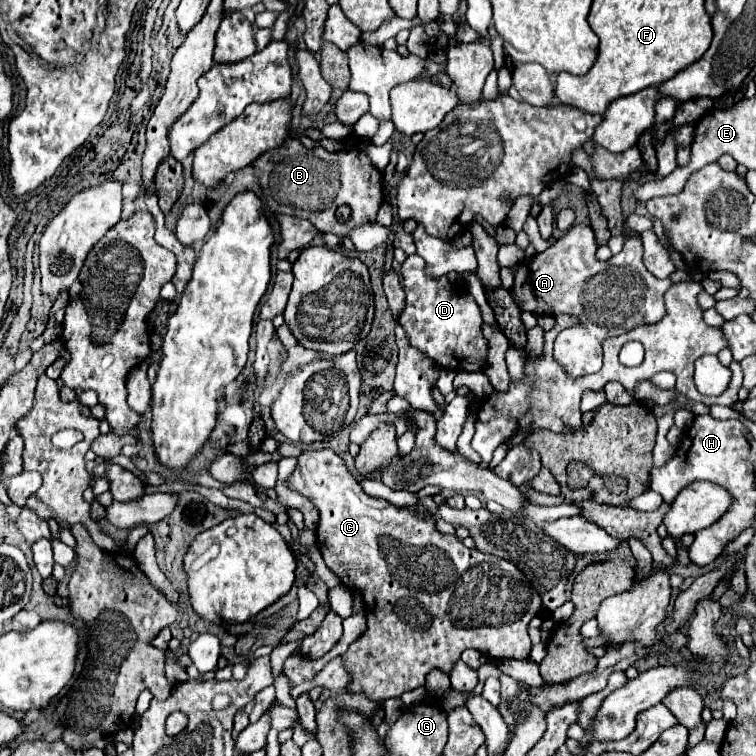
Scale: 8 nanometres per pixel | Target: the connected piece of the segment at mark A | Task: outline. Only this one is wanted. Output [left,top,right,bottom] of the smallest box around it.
[511,226,671,376]

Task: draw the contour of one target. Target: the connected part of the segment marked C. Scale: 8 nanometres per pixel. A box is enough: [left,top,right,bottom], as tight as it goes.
[287,450,541,702]

